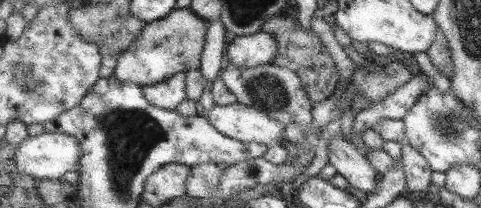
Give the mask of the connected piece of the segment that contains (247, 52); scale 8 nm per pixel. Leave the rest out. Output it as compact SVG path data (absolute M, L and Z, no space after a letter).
M271 31L238 37L229 44L229 62L237 67L260 67L273 63L280 52L280 43Z

